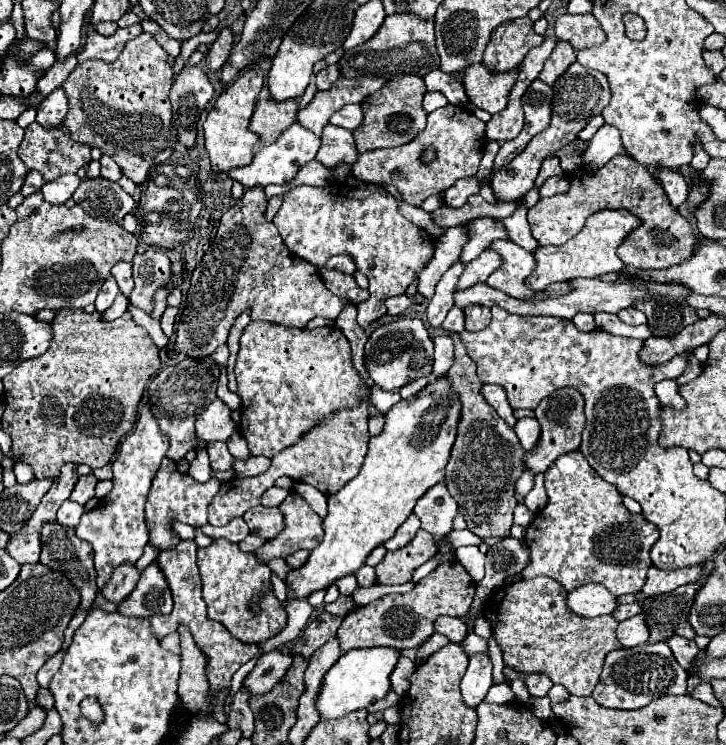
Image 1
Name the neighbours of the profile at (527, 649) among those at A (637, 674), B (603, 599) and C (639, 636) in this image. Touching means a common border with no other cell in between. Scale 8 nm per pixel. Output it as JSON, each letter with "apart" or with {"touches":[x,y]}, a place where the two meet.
{"A":{"touches":[602,668]},"B":{"touches":[580,614]},"C":{"touches":[617,637]}}

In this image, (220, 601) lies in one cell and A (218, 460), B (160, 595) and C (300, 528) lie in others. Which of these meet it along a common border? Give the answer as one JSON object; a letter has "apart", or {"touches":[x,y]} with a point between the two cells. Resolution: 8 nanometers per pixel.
{"A":"apart","B":"apart","C":{"touches":[258,560]}}

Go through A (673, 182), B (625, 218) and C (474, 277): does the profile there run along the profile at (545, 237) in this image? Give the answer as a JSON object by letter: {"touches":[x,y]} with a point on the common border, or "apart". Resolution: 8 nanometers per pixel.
{"A":{"touches":[667,197]},"B":{"touches":[628,234]},"C":"apart"}

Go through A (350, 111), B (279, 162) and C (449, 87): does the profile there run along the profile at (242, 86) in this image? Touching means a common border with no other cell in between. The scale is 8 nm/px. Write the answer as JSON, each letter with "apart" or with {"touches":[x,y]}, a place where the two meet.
{"A":"apart","B":{"touches":[246,164]},"C":"apart"}

